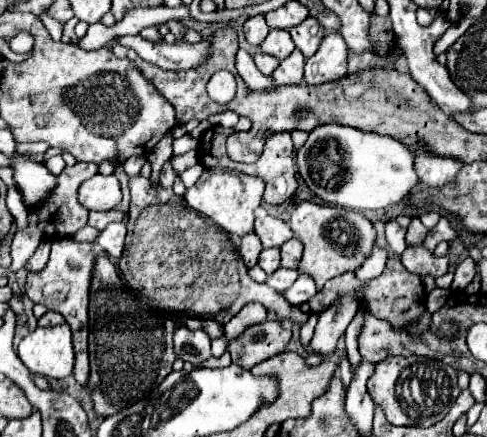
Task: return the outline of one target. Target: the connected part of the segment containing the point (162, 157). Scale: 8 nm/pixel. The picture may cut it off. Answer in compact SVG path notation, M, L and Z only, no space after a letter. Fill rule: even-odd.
M165 135L165 137L159 141L159 145L157 145L149 155L147 155L147 161L149 161L149 163L151 163L151 167L153 167L153 175L151 175L153 185L157 185L157 181L159 181L159 173L161 173L163 163L165 163L165 161L169 161L169 157L173 155L171 143L173 143L171 135Z

